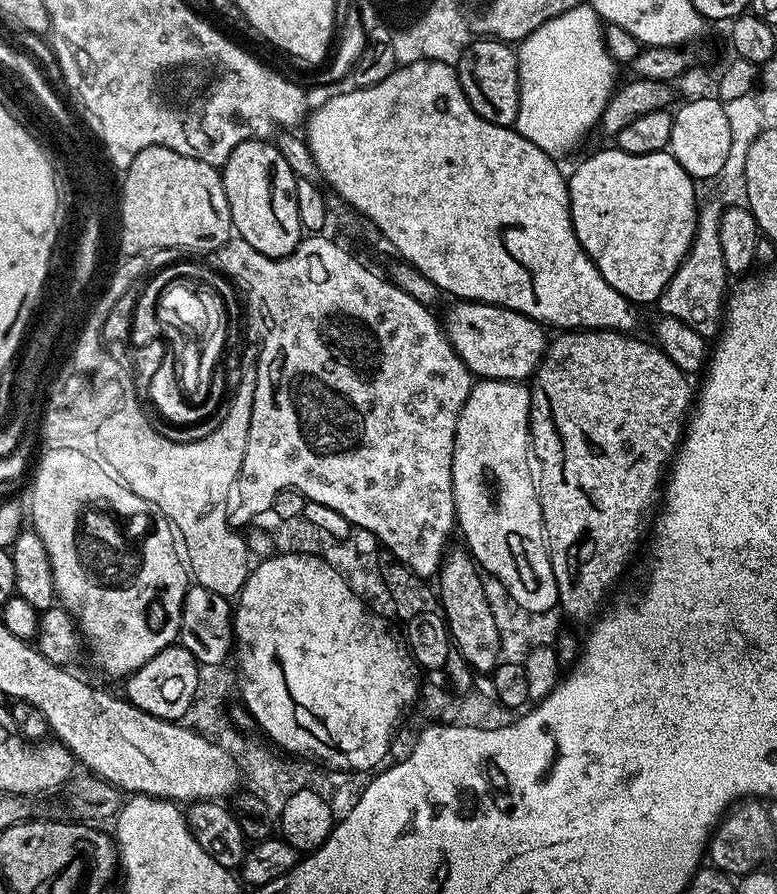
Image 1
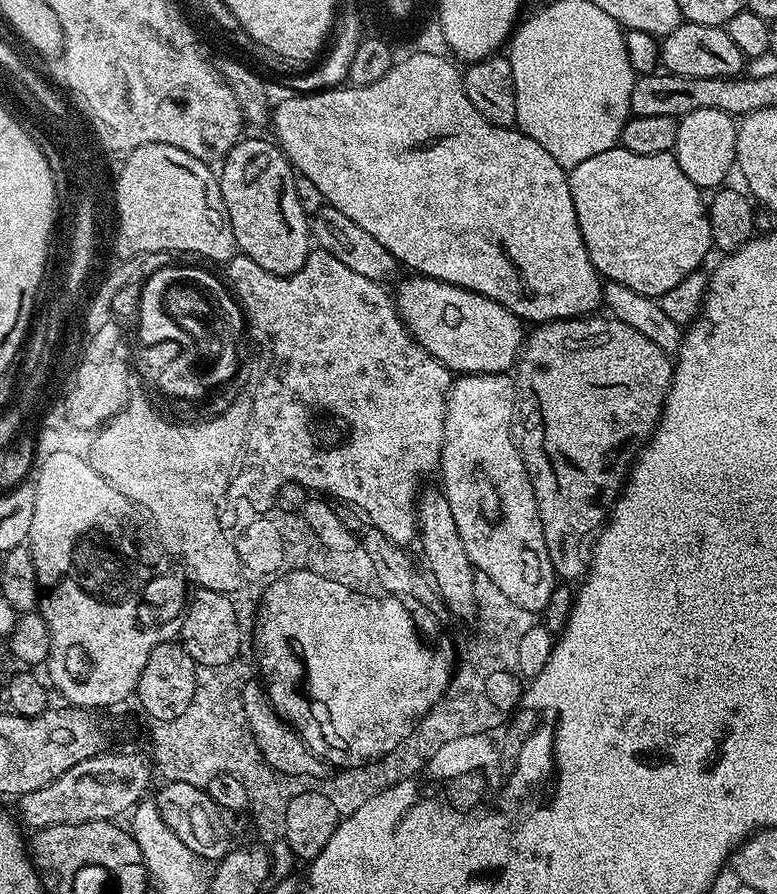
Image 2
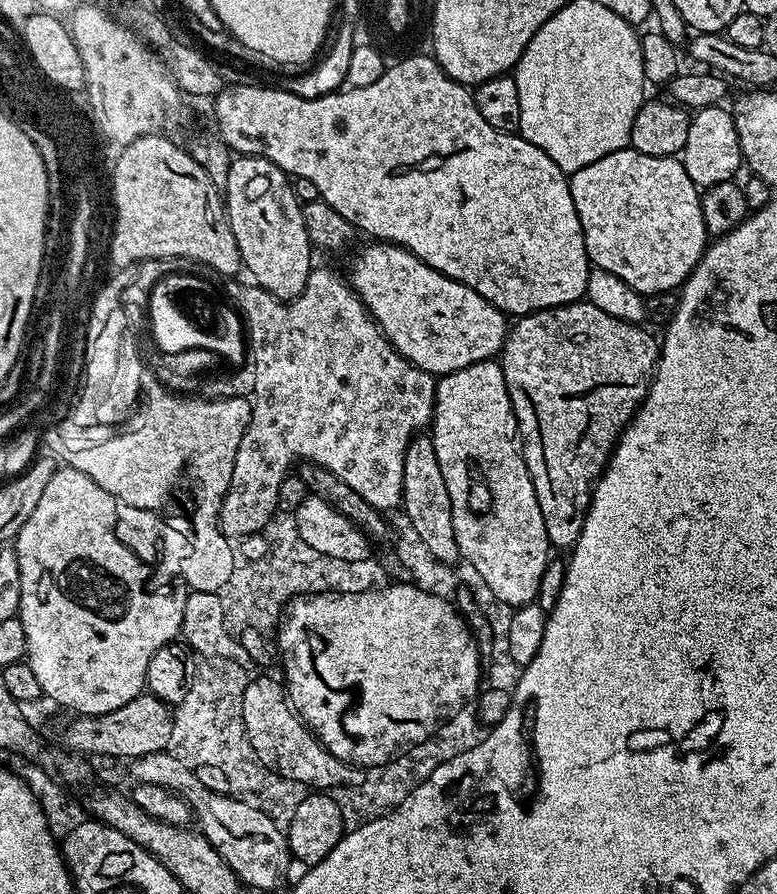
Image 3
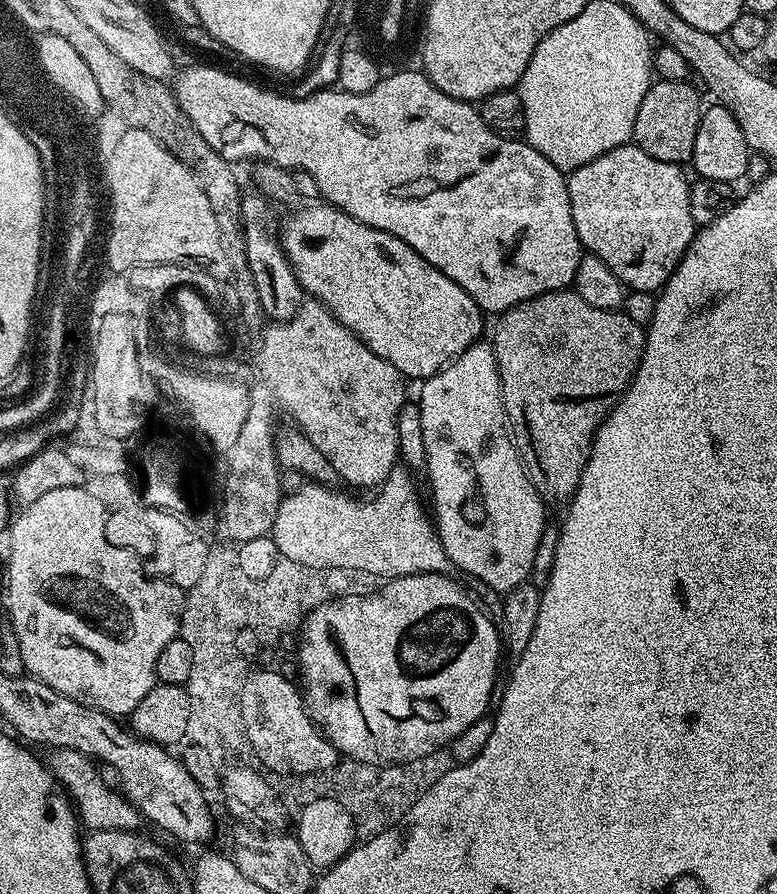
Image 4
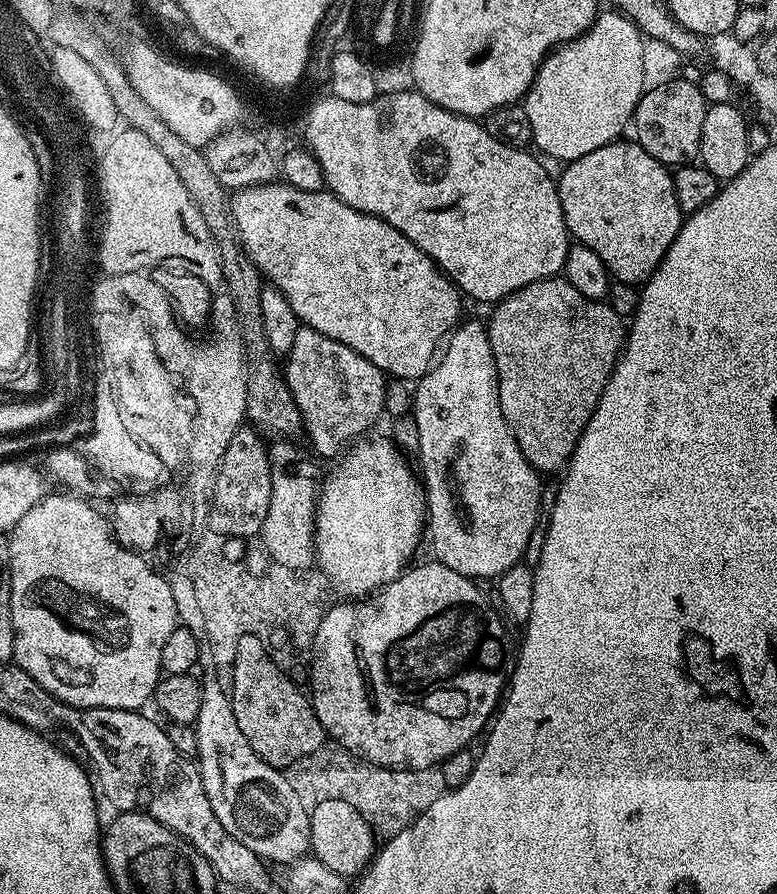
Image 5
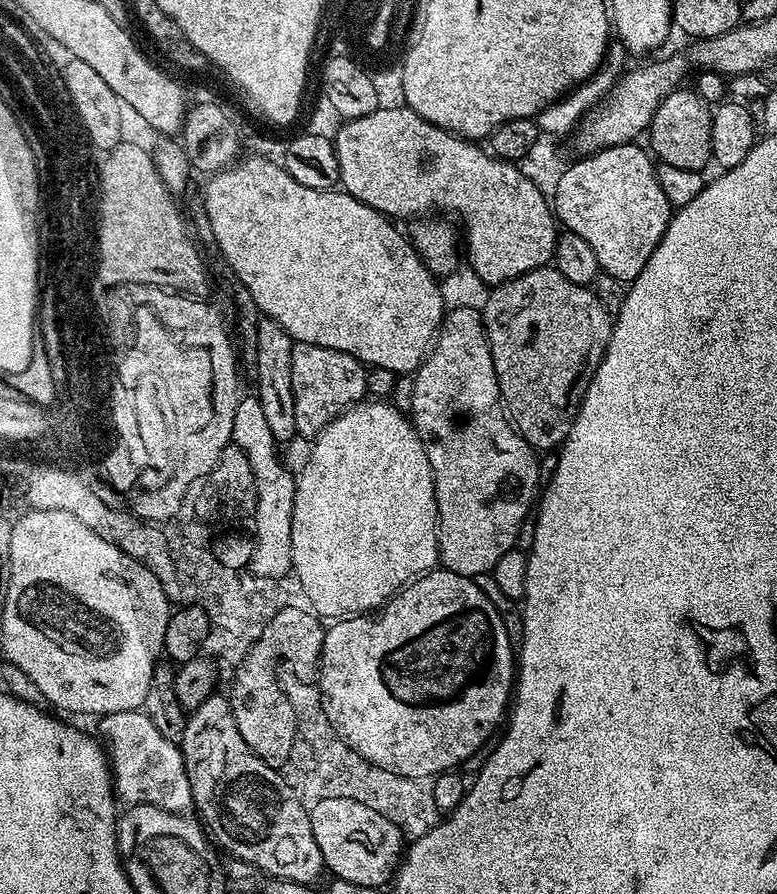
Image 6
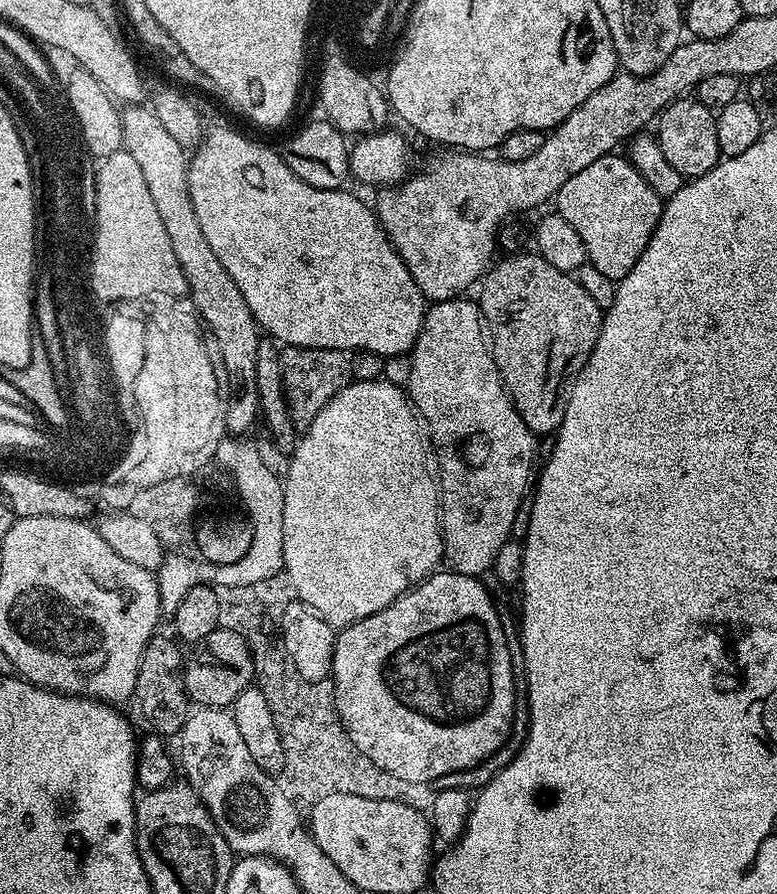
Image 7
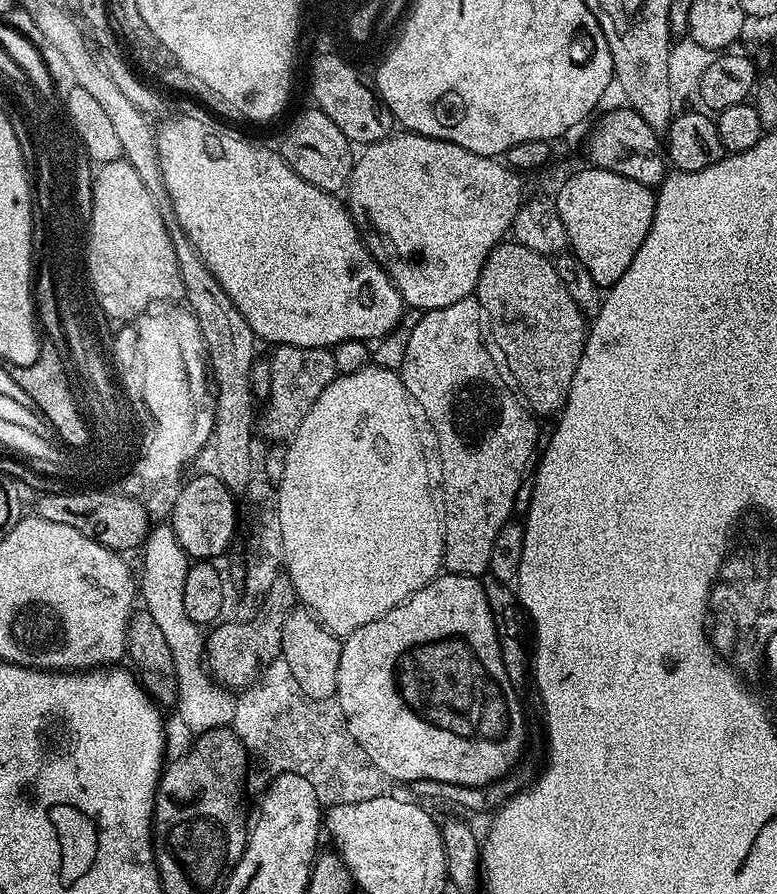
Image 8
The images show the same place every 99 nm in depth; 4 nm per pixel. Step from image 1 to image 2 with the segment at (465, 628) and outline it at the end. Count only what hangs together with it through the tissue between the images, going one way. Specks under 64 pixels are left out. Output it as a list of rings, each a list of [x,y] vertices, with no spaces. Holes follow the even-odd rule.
[[[425,489],[417,499],[417,533],[418,544],[422,546],[422,554],[428,566],[433,585],[441,601],[448,604],[451,615],[459,621],[475,619],[476,603],[474,602],[474,572],[466,548],[459,537],[458,526],[455,525],[454,514],[443,491]]]

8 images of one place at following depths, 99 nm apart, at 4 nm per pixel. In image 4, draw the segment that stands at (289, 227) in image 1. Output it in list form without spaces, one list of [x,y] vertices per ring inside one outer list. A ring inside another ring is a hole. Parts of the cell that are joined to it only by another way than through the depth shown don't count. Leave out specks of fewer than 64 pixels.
[[[245,195],[242,206],[247,265],[250,266],[251,276],[258,287],[258,296],[262,301],[265,317],[277,323],[284,323],[297,314],[306,298],[306,293],[280,244],[282,228],[281,225],[276,225],[277,209],[263,195],[255,195]]]

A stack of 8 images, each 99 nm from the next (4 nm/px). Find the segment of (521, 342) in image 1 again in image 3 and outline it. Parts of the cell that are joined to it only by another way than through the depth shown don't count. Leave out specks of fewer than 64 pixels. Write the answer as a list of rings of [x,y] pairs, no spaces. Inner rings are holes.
[[[368,242],[368,245],[352,260],[352,269],[346,272],[346,279],[352,285],[358,298],[368,307],[368,312],[376,320],[377,326],[384,331],[384,337],[415,368],[428,372],[434,377],[442,377],[454,370],[462,370],[474,362],[499,357],[500,349],[508,336],[510,327],[505,313],[499,312],[482,294],[462,286],[454,278],[446,278],[438,270],[426,266],[404,248],[396,244]]]

